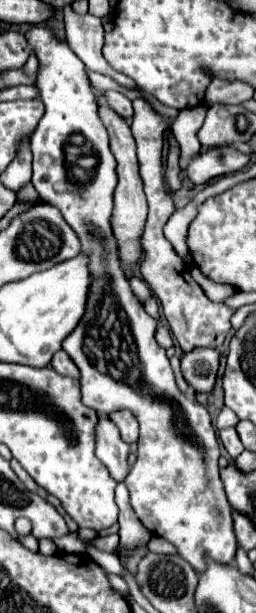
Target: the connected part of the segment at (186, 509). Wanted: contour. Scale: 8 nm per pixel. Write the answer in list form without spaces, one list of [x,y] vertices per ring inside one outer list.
[[[34,26],[24,36],[38,58],[36,88],[46,106],[46,114],[30,140],[34,154],[32,184],[40,198],[62,212],[64,220],[78,234],[82,252],[92,256],[94,280],[88,296],[88,310],[76,330],[62,344],[82,372],[82,402],[98,414],[126,408],[140,422],[138,460],[124,480],[140,522],[152,534],[174,544],[178,554],[198,574],[206,570],[206,558],[220,564],[232,564],[238,544],[234,536],[232,506],[220,480],[220,448],[210,414],[202,404],[188,400],[178,390],[166,352],[154,338],[158,322],[146,314],[140,302],[136,302],[128,278],[124,278],[124,272],[120,270],[118,246],[110,228],[116,160],[108,146],[108,132],[98,116],[86,66],[66,40],[62,42],[44,26]]]

